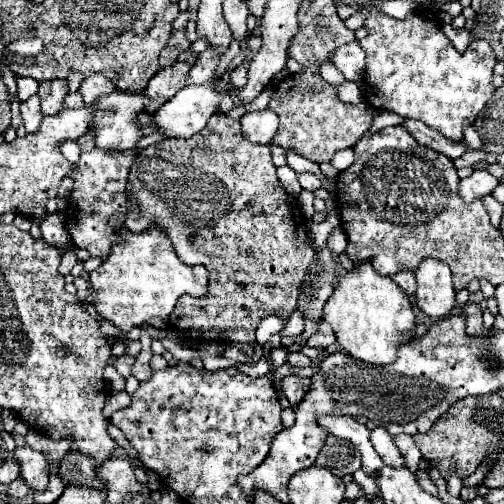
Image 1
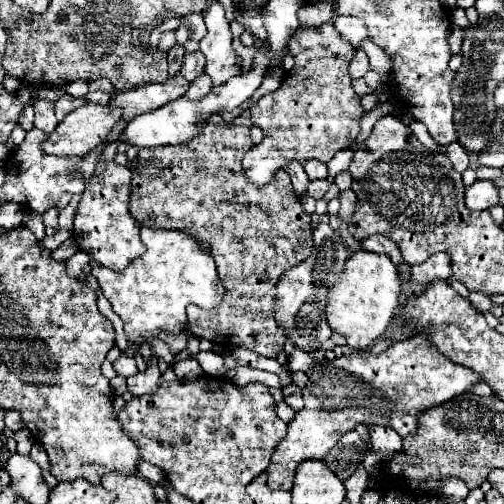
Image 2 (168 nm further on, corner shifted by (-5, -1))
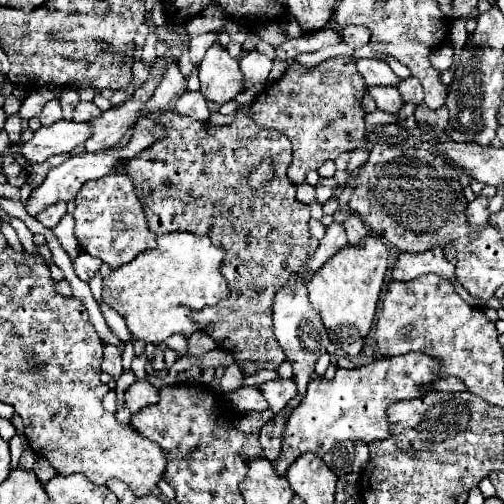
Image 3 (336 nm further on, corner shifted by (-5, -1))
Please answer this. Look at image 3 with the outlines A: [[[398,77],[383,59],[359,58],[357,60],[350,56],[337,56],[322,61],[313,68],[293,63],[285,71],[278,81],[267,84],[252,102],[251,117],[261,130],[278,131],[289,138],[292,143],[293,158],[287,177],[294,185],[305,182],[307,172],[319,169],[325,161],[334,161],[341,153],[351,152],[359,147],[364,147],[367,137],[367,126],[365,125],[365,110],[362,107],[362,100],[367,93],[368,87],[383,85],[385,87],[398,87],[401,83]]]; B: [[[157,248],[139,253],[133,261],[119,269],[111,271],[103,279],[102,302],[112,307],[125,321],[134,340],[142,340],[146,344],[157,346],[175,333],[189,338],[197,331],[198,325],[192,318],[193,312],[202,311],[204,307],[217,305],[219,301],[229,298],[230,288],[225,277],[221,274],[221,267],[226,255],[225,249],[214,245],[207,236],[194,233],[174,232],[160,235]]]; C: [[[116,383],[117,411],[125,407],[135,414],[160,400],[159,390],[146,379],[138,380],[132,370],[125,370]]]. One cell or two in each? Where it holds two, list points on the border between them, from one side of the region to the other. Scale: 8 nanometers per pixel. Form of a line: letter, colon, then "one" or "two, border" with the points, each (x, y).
A: two, border (356, 60), (357, 72), (367, 87)
B: one
C: two, border (138, 380), (124, 393), (125, 406)

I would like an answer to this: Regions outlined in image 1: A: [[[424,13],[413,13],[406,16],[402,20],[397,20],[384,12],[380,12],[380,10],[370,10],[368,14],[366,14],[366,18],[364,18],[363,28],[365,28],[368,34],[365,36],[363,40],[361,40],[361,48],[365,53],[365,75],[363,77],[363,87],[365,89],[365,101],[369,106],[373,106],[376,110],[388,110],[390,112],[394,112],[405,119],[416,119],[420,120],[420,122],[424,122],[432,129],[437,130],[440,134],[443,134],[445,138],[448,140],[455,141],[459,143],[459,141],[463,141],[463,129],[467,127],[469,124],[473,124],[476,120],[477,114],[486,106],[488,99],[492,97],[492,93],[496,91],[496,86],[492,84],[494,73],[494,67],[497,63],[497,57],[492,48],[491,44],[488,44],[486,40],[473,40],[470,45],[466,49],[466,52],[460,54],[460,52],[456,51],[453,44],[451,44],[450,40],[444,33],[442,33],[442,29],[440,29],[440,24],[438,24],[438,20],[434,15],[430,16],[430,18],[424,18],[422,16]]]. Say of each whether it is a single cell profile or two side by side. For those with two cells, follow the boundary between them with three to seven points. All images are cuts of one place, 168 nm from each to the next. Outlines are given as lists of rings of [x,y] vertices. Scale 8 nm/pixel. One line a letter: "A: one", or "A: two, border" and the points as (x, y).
A: one

